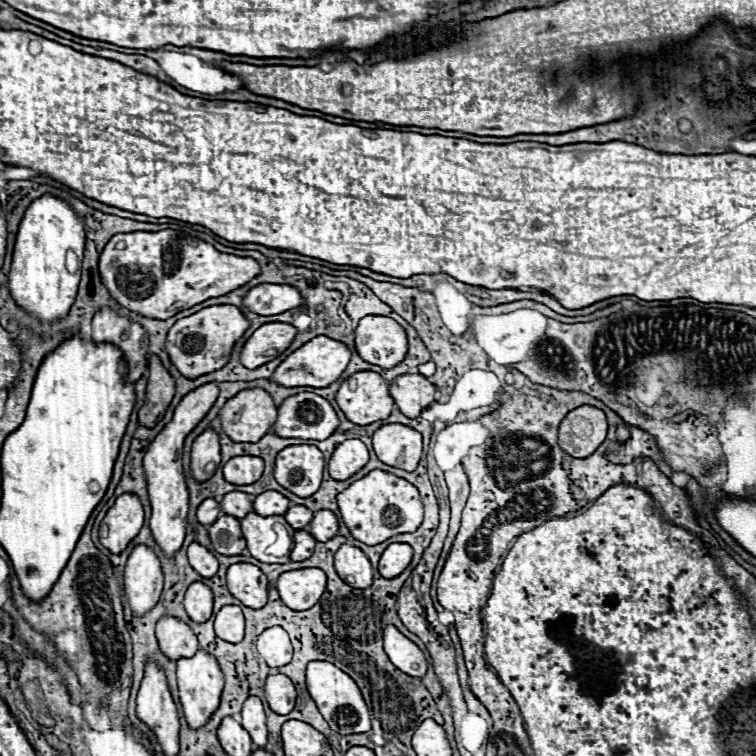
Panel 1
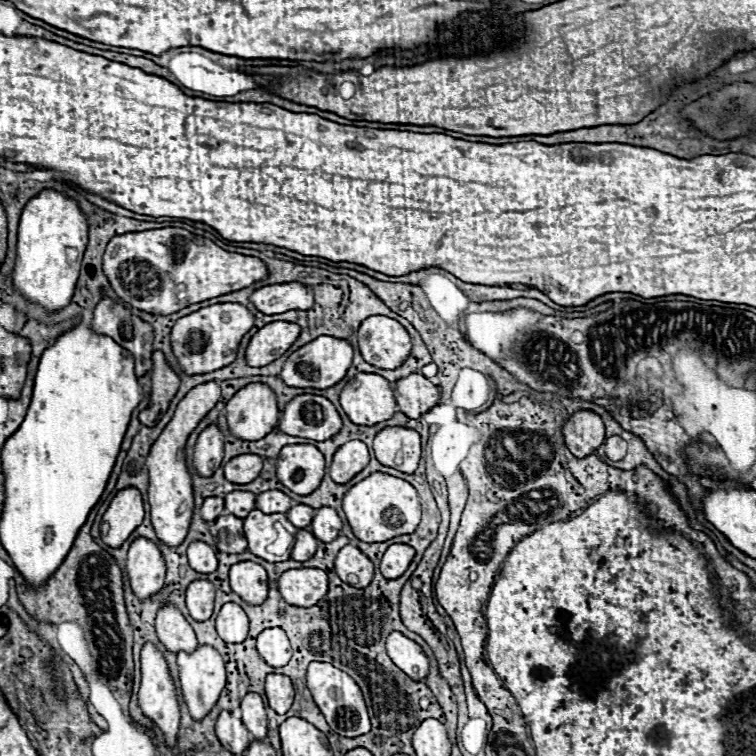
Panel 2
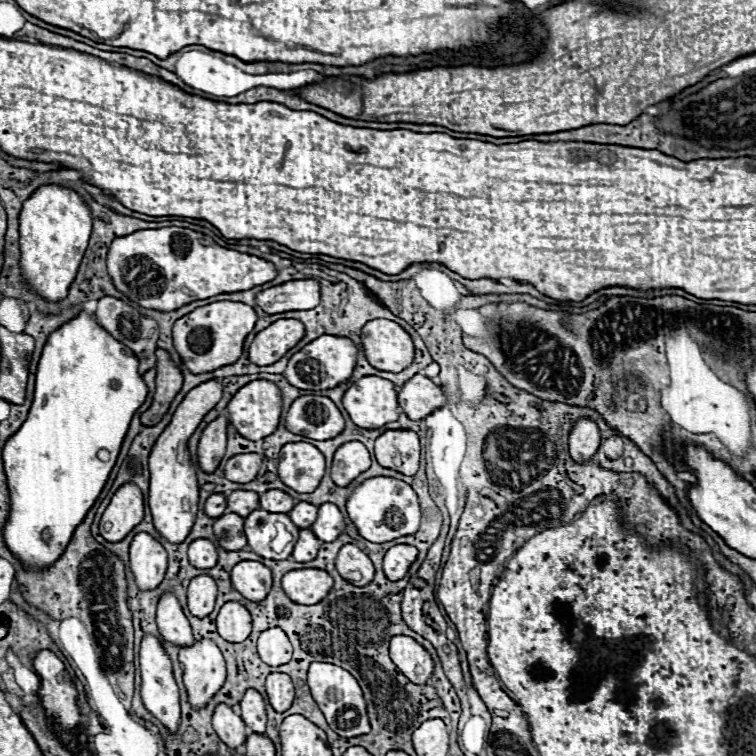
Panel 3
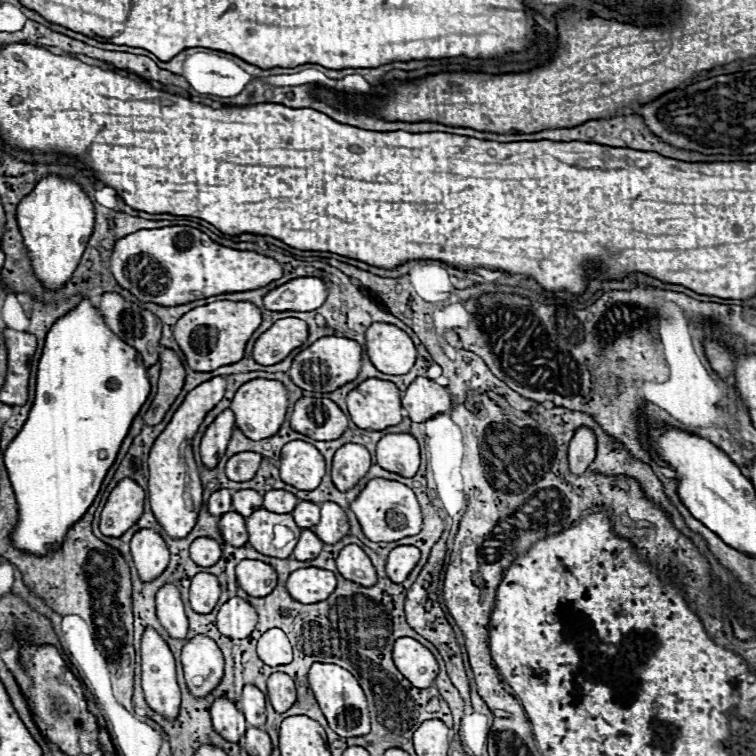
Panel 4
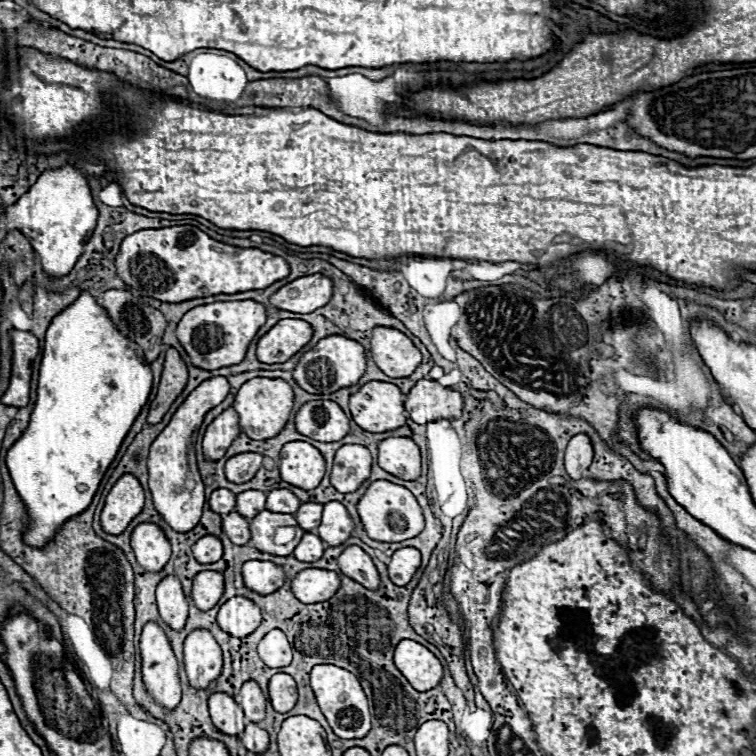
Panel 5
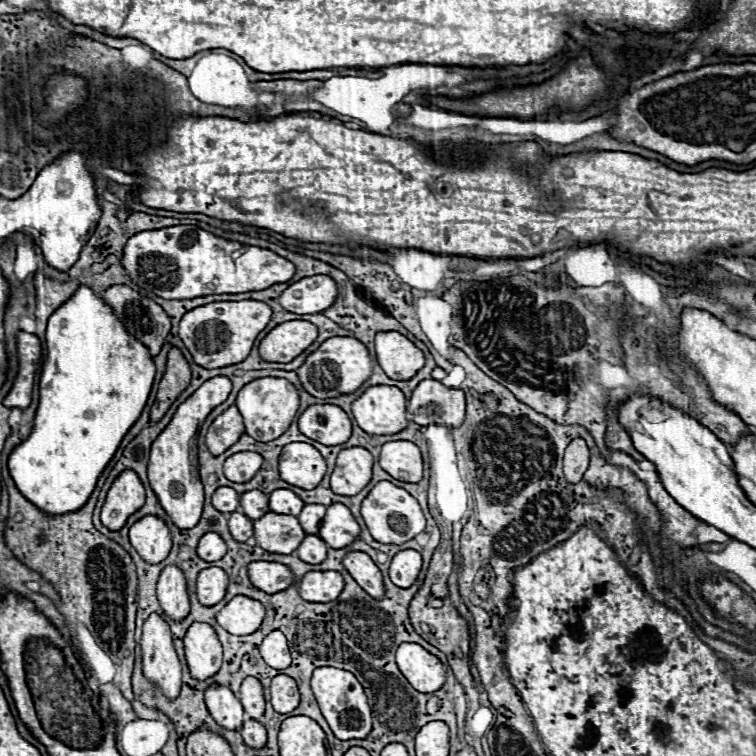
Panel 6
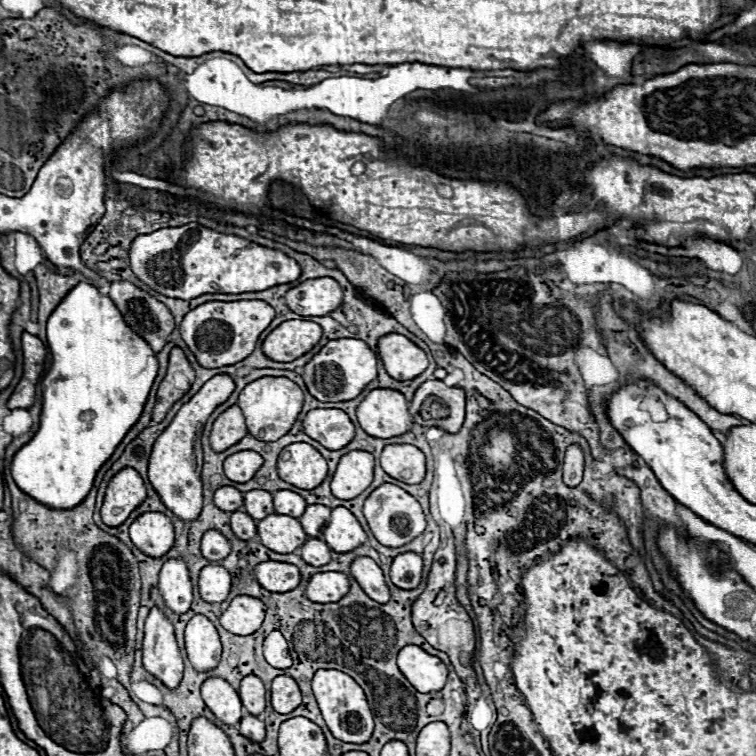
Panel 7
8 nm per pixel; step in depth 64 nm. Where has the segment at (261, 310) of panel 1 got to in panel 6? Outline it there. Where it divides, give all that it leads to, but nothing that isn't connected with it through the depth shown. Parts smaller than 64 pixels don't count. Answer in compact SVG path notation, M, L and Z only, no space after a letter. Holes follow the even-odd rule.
M316 274L290 284L278 296L278 302L294 314L318 314L334 304L336 294L336 282L330 276Z

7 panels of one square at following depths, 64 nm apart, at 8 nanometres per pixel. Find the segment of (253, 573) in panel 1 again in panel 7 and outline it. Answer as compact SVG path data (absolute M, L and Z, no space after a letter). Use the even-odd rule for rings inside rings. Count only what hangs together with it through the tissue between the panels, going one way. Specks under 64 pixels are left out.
M270 560L254 566L254 578L268 592L288 592L298 586L300 572L292 564Z

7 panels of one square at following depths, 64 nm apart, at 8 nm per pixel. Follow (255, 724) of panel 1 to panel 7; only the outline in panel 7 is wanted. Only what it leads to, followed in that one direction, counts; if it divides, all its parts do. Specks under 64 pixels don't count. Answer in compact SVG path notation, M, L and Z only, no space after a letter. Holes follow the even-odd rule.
M246 676L242 680L242 686L238 688L238 694L242 698L242 704L248 714L258 716L264 710L264 684L258 676Z

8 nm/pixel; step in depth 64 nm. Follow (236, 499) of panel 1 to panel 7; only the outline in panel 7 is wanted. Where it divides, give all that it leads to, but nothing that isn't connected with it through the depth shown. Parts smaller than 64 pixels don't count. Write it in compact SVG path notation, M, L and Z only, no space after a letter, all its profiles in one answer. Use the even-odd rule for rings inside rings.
M252 490L244 494L244 512L248 512L248 516L252 516L254 520L262 520L268 514L274 514L274 506L272 506L272 494L264 492L264 490Z

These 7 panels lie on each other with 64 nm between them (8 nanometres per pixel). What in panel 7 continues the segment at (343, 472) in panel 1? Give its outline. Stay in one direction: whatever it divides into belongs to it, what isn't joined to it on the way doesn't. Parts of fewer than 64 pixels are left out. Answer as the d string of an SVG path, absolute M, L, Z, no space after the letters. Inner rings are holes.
M364 450L344 454L332 476L332 494L340 500L352 500L372 484L374 456Z

